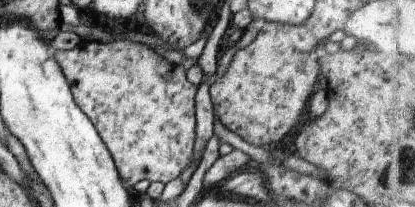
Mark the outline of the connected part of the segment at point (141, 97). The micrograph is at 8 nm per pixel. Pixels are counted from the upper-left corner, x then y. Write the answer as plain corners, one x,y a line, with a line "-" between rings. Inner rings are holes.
82,40
82,42
72,48
72,50
56,50
54,58
67,79
76,105
88,116
88,119
99,133
100,139
104,142
106,148
108,148
116,169
118,170
120,179
126,189
130,188
130,186
133,187
137,182
145,179
150,182
162,182
162,184
166,185
168,182
179,178
180,174
188,169
188,166
194,164
196,140
194,110
197,86
188,82
187,72
182,65
174,65
170,64
170,62
166,62
166,60
162,58
162,55
157,53
157,50
148,49
148,46
144,46
144,44
137,44
125,40
108,43

